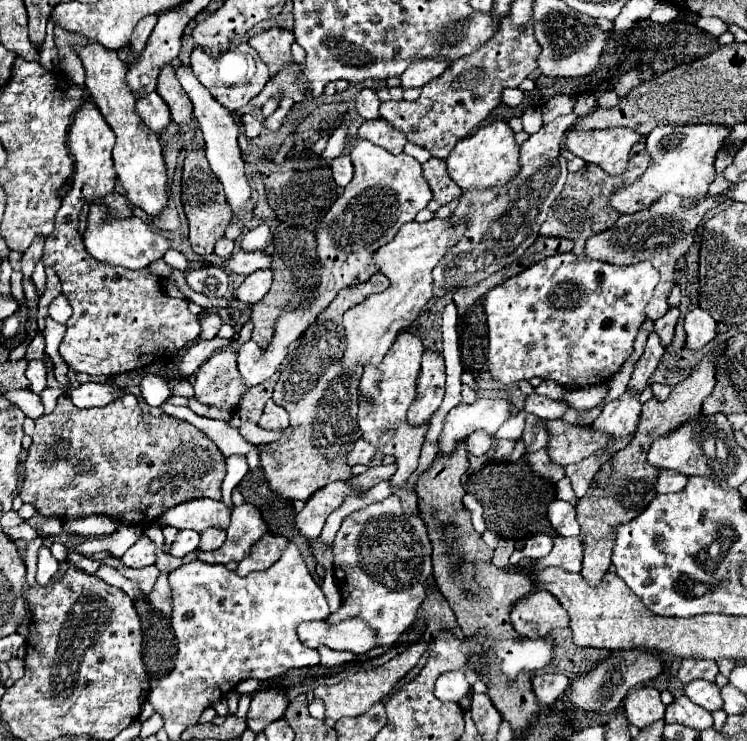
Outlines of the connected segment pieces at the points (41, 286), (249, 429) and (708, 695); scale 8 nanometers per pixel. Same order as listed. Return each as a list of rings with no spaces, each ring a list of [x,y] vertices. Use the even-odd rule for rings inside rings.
[[[41,260],[37,262],[35,270],[31,276],[31,280],[35,285],[38,295],[42,296],[46,289],[46,274]]]
[[[245,422],[239,428],[238,431],[243,438],[252,444],[270,443],[277,441],[283,434],[282,430],[268,431],[253,422]]]
[[[697,680],[697,682],[689,682],[685,686],[685,696],[703,706],[709,712],[715,712],[719,708],[723,708],[723,700],[721,700],[721,692],[719,686],[715,682],[705,682],[705,680]]]

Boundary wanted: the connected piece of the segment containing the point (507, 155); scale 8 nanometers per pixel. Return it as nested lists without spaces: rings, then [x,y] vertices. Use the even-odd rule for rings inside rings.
[[[493,122],[479,128],[475,134],[465,136],[455,144],[447,156],[447,174],[467,192],[467,190],[487,190],[493,186],[503,186],[513,180],[519,172],[519,146],[515,134],[507,122]]]

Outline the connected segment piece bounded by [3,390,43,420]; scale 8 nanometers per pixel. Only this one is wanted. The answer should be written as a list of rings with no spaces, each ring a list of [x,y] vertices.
[[[9,390],[9,392],[3,392],[3,396],[7,396],[7,400],[11,400],[17,408],[21,408],[27,418],[35,420],[35,418],[43,416],[41,398],[37,394],[33,394],[31,390]]]

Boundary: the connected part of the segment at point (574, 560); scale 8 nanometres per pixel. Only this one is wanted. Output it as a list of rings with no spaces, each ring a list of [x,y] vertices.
[[[557,536],[551,554],[547,554],[541,560],[535,560],[535,566],[537,568],[559,566],[567,572],[581,572],[581,562],[583,562],[583,542],[579,538]]]

